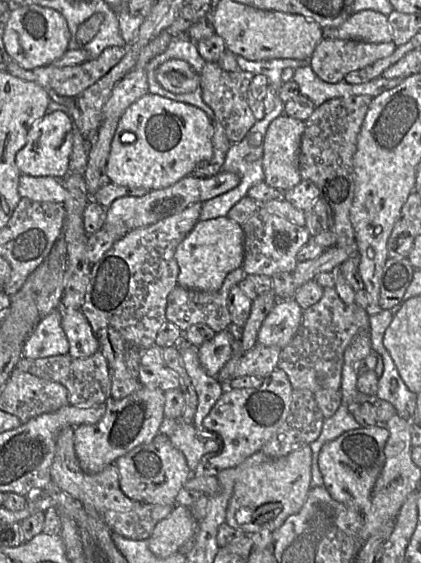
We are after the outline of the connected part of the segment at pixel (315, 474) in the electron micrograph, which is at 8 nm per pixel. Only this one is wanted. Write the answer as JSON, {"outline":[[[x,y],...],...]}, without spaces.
{"outline":[[[341,403],[334,415],[324,421],[319,437],[309,444],[312,450],[312,487],[323,485],[322,475],[317,466],[317,458],[322,446],[343,433],[360,427],[348,406],[348,404]]]}

